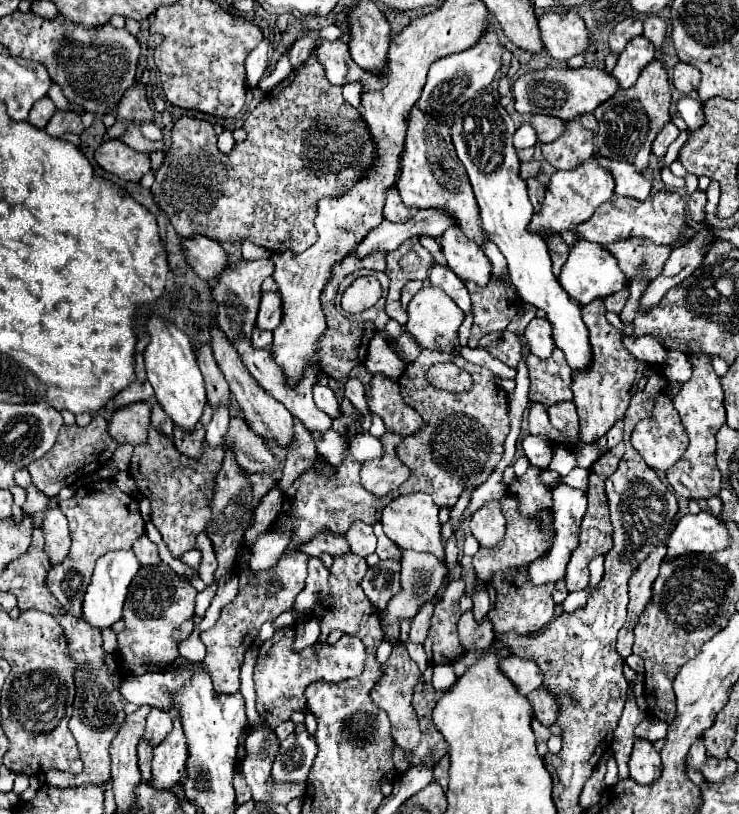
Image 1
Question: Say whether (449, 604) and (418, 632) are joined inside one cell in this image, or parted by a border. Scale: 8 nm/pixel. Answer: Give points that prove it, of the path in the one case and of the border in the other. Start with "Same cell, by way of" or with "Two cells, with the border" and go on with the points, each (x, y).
Two cells, with the border (423, 645), (423, 642), (426, 640), (428, 634), (428, 629), (430, 628), (431, 616), (434, 610), (433, 604)

